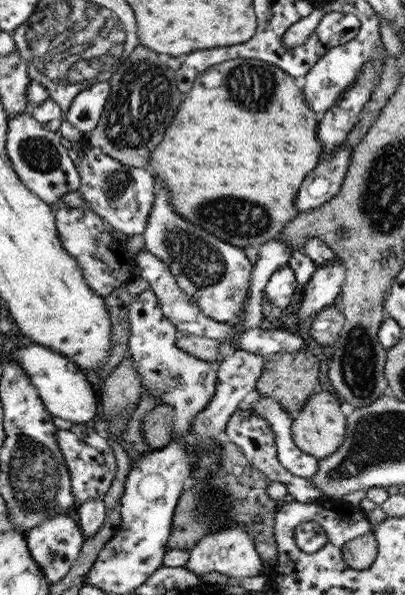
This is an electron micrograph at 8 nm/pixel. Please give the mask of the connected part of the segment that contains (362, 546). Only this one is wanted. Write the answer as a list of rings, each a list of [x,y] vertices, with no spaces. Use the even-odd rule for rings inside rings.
[[[373,529],[366,535],[355,537],[342,548],[341,558],[347,563],[348,567],[358,570],[369,568],[378,555],[378,546],[375,542]]]

